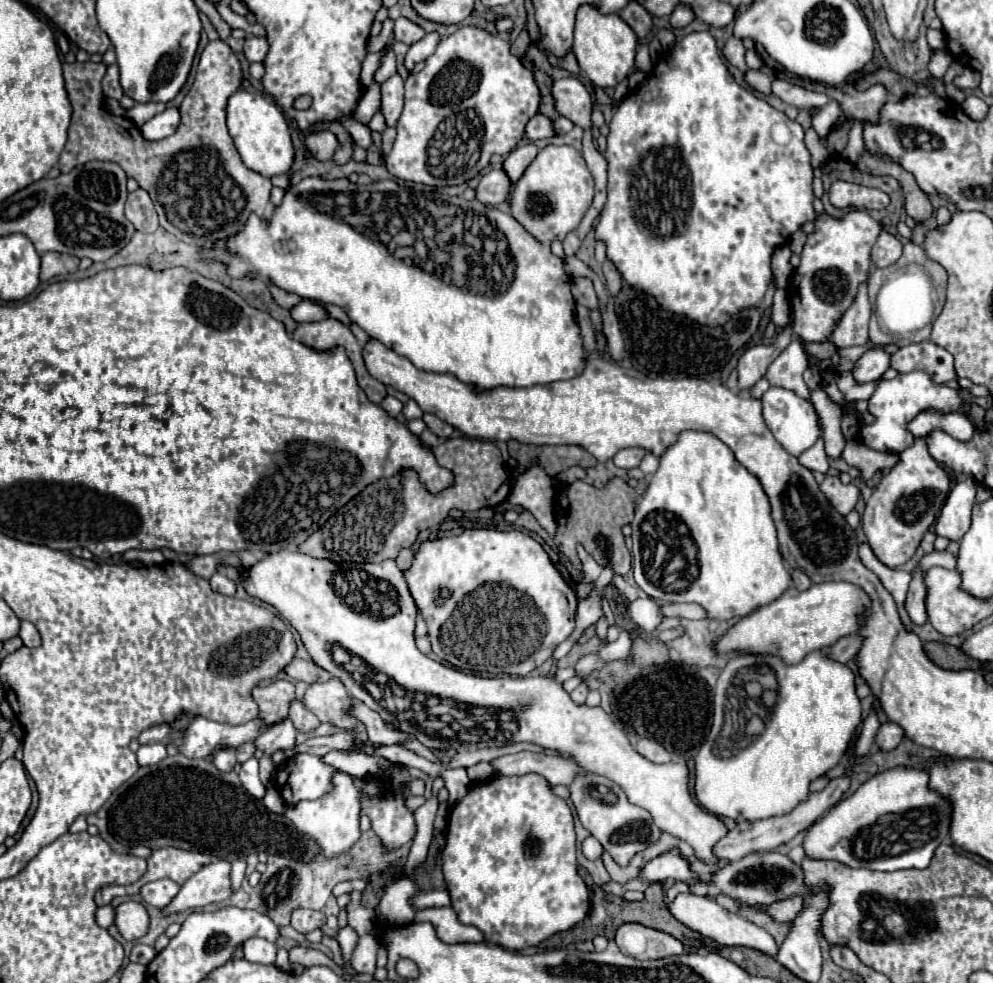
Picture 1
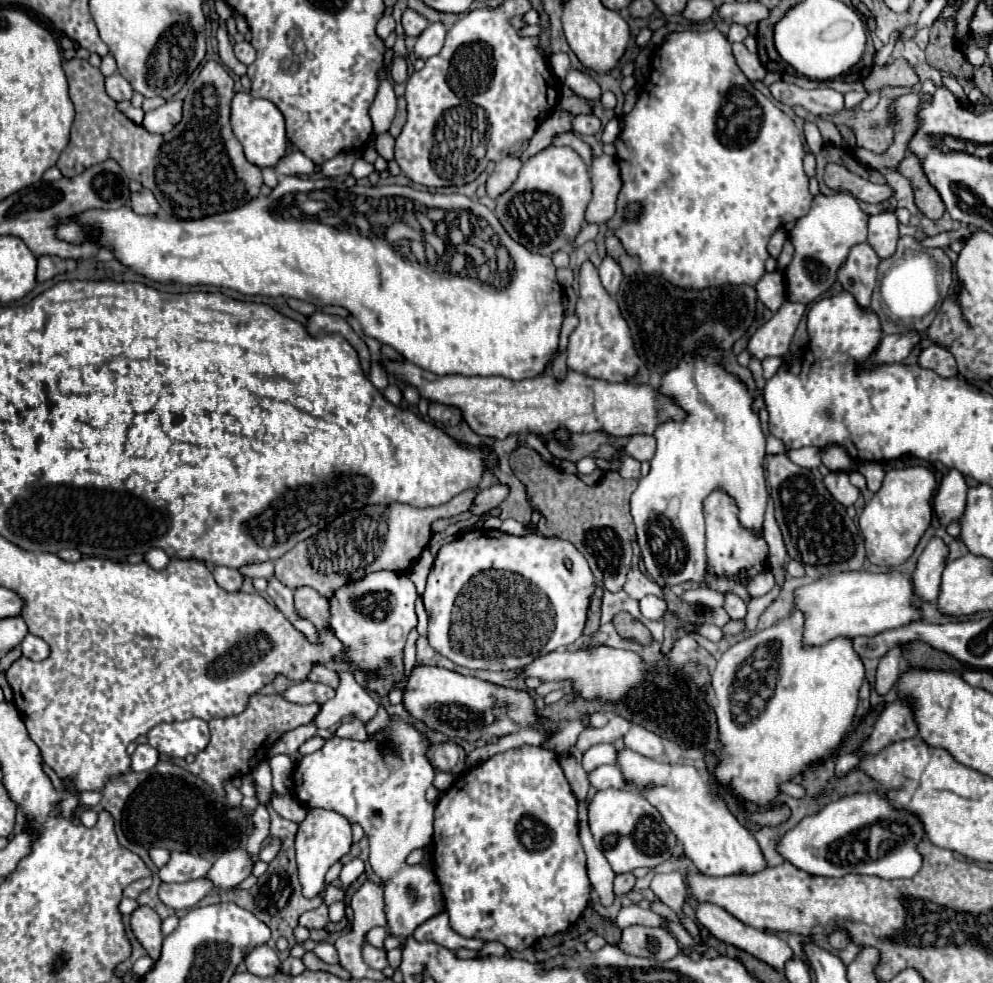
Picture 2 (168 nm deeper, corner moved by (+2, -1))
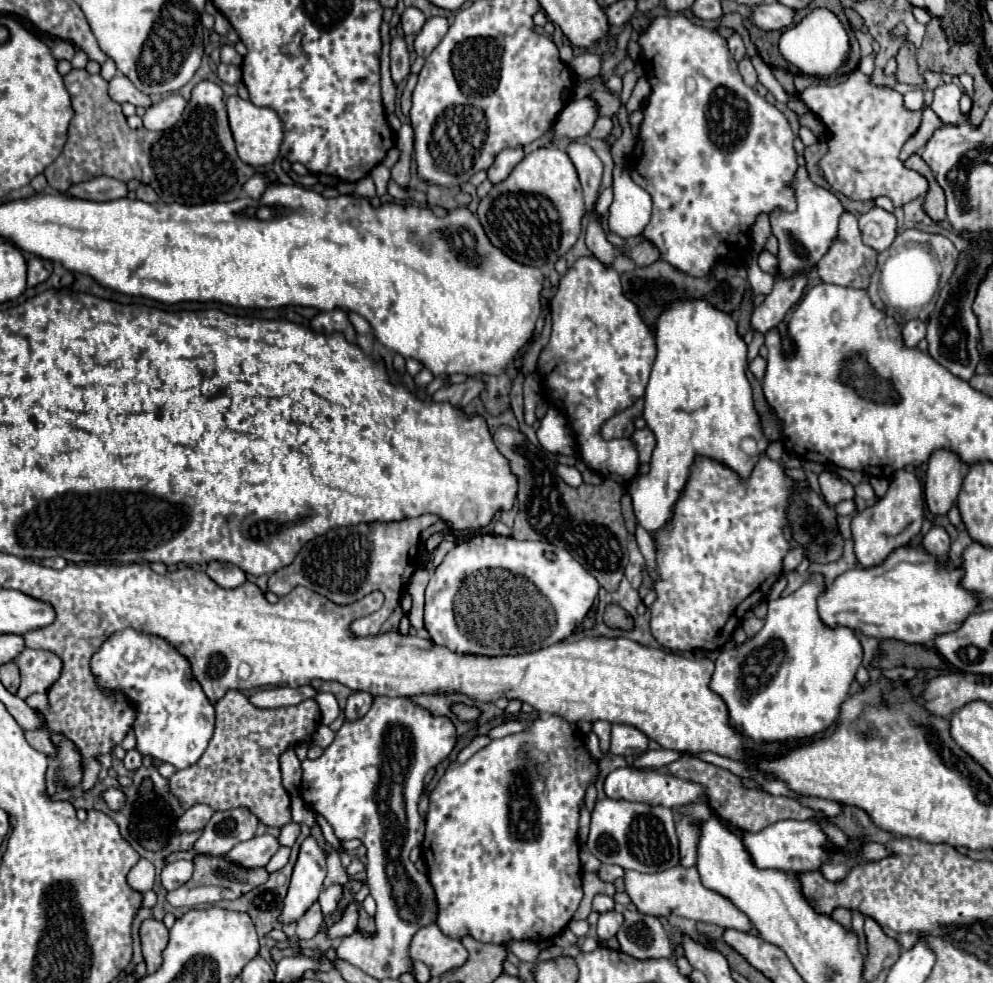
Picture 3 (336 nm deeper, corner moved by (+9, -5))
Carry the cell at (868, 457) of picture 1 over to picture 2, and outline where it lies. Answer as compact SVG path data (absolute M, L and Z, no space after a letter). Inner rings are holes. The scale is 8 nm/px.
M865 461L865 463L857 465L857 471L867 479L867 487L873 493L881 489L883 477L885 477L885 471L883 471L883 465L881 463L869 463L869 461Z

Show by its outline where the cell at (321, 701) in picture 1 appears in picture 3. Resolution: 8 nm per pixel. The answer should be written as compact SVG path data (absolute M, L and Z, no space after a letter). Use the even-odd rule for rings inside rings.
M302 685L302 687L274 687L274 689L262 689L256 695L250 697L250 703L262 709L278 709L286 705L298 705L306 699L316 697L316 689L312 685Z

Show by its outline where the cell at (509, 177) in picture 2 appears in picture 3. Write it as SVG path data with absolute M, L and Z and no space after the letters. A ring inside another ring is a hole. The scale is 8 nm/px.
M522 147L504 149L504 151L496 157L494 165L488 169L488 181L490 181L490 183L500 183L500 181L504 181L504 179L510 175L510 171L522 161L522 157L524 157Z

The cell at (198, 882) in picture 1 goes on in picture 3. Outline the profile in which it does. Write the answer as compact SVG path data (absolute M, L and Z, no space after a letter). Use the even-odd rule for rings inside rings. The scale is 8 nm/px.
M260 835L252 837L250 841L238 843L230 853L224 855L224 859L244 869L260 869L270 861L270 857L278 851L278 847L280 847L278 839L274 839L272 835Z

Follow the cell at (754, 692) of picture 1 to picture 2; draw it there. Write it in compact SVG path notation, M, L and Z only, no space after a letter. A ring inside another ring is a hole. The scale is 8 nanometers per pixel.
M799 609L791 611L789 615L785 615L775 625L771 625L771 627L767 627L767 629L739 641L739 643L735 643L729 651L723 653L723 657L717 661L717 667L713 671L713 691L715 691L715 699L717 699L715 713L717 713L719 741L721 741L721 755L719 755L719 765L715 769L715 777L717 777L717 783L721 783L723 787L733 789L733 795L743 799L743 801L751 801L751 803L757 803L757 805L773 803L775 795L777 795L777 785L783 783L783 781L789 781L793 775L805 771L809 763L829 755L841 743L843 735L847 733L847 729L853 723L857 701L859 701L859 687L861 687L861 683L865 679L865 667L863 667L861 657L853 649L853 639L851 637L837 637L837 639L833 639L833 641L829 641L825 645L809 647L809 645L803 643L803 623L805 623L803 613Z

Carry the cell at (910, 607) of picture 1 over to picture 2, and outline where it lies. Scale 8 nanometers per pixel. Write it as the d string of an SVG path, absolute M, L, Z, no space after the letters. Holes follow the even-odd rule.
M933 537L925 551L921 553L917 561L917 569L913 573L913 583L917 589L917 595L923 601L935 601L939 595L939 585L941 585L941 573L945 569L949 555L949 547L945 545L943 539Z

